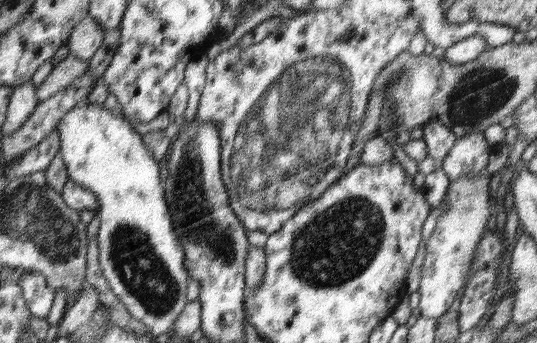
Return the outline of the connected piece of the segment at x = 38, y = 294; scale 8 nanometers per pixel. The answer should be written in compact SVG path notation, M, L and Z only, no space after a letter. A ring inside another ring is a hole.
M38 272L25 273L18 284L23 288L23 298L32 317L47 318L54 300L54 291L47 286L46 278Z

